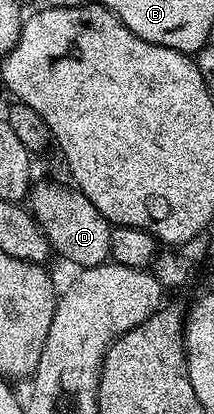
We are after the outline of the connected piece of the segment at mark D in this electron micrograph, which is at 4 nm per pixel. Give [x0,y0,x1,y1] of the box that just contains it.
[28,181,112,268]

